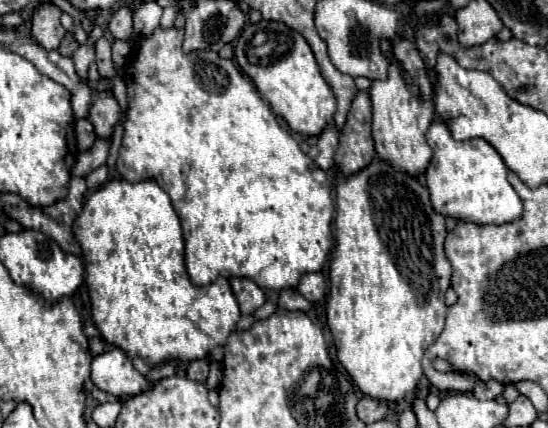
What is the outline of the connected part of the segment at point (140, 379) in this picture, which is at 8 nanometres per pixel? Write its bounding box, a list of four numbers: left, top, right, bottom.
[91,348,157,396]

